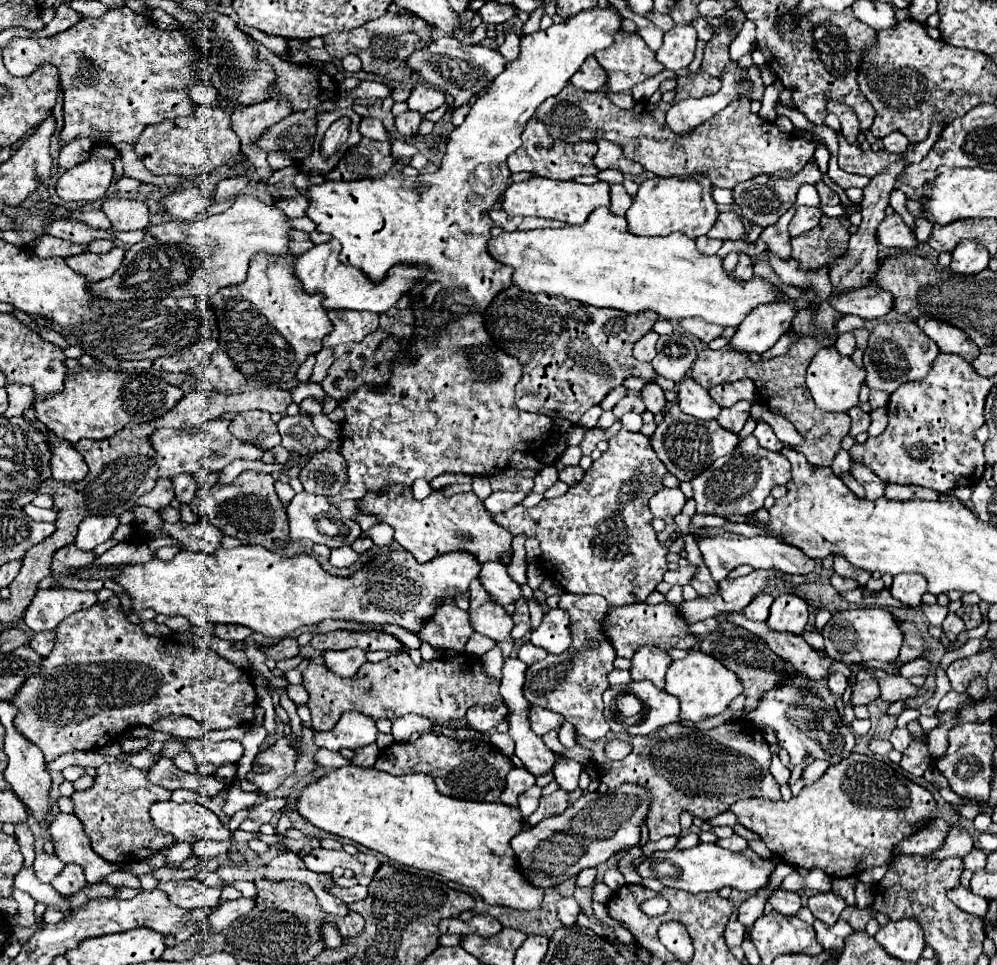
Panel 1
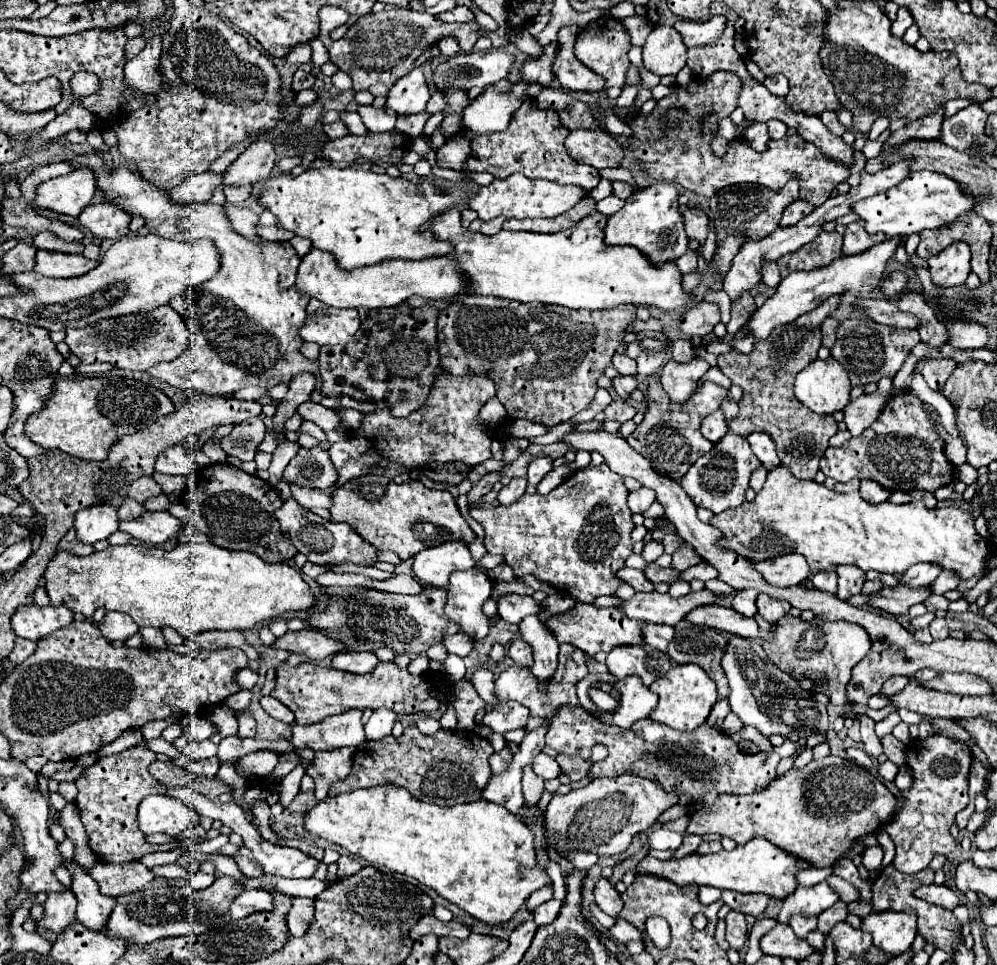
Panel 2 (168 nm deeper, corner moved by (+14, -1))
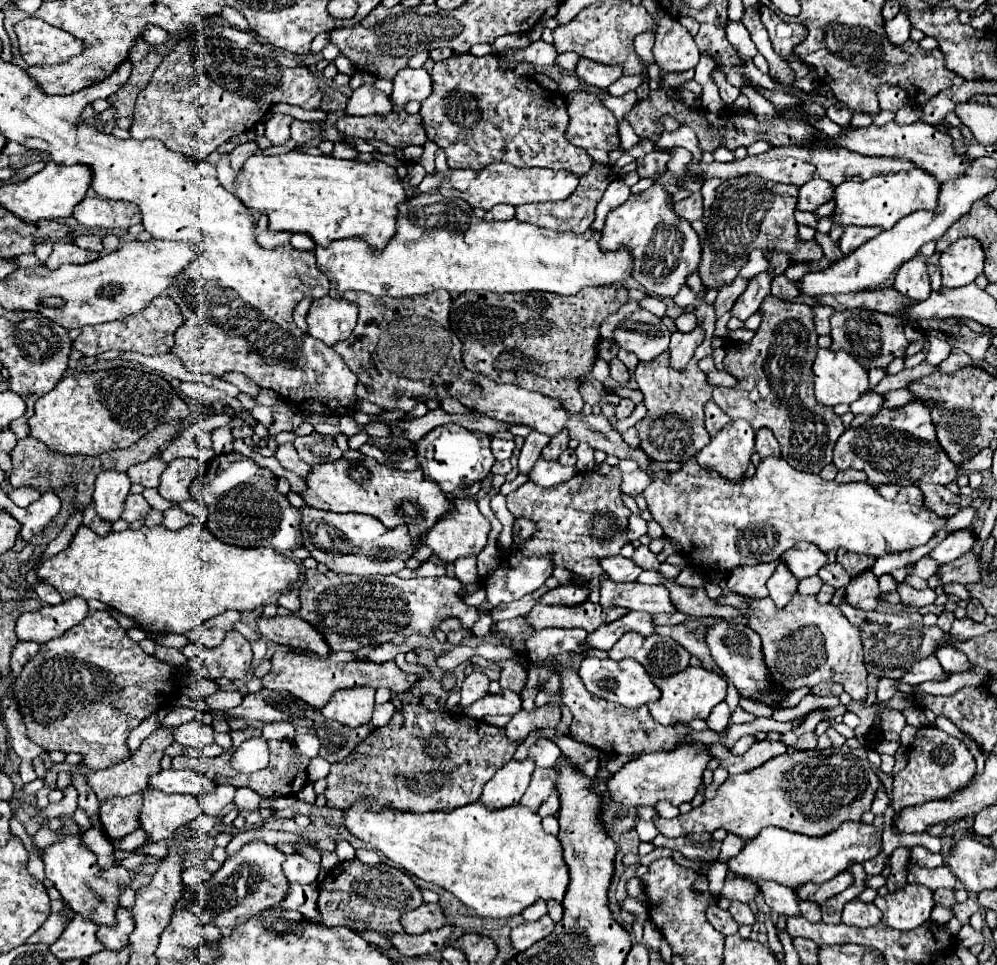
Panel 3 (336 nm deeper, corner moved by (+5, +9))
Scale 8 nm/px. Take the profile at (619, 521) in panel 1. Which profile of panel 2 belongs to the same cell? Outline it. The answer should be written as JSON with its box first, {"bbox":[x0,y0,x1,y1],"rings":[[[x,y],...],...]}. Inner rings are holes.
{"bbox":[470,464,634,604],"rings":[[[602,464],[600,468],[588,466],[578,470],[566,482],[562,482],[562,486],[546,496],[524,494],[510,506],[470,508],[470,516],[484,526],[484,546],[488,554],[502,556],[518,578],[532,574],[534,578],[550,582],[554,588],[570,594],[578,602],[590,604],[596,596],[610,596],[612,592],[616,592],[622,582],[618,582],[614,574],[624,568],[624,560],[632,554],[630,532],[634,524],[632,512],[626,506],[626,494],[628,490],[624,486],[624,478]]]}

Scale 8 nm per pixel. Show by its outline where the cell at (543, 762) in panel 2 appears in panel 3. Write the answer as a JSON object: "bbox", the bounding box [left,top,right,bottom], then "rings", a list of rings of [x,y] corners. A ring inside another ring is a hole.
{"bbox":[529,738,561,768],"rings":[[[539,738],[531,746],[529,752],[539,768],[553,768],[557,764],[557,760],[561,758],[561,750],[555,746],[555,742],[551,742],[547,738]]]}

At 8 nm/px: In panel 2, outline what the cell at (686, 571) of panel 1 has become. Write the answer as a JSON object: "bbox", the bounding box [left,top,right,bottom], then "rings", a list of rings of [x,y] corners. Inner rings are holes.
{"bbox":[616,568,654,592],"rings":[[[622,568],[616,574],[618,580],[630,584],[636,592],[652,592],[654,584],[650,580],[646,580],[646,576],[642,574],[642,570],[634,570],[634,568]]]}

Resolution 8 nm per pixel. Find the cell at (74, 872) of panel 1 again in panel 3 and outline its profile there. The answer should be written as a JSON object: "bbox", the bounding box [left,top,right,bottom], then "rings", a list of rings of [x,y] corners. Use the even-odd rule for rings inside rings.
{"bbox":[27,908,75,946],"rings":[[[65,908],[63,912],[51,912],[49,918],[45,920],[45,924],[43,924],[27,942],[51,946],[51,944],[63,934],[63,928],[67,926],[67,922],[71,920],[73,914],[75,914],[75,912],[71,912],[69,908]]]}

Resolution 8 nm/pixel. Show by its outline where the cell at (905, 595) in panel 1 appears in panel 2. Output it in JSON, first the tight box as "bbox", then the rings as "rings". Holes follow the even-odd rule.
{"bbox":[900,562,942,586],"rings":[[[922,562],[922,564],[914,564],[910,566],[910,570],[906,570],[904,578],[900,580],[902,584],[908,584],[908,586],[930,586],[938,574],[942,572],[942,566],[936,566],[936,564],[930,564],[930,562]]]}

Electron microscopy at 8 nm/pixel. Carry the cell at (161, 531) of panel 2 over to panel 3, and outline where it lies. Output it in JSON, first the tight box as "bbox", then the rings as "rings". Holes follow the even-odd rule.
{"bbox":[123,494,153,524],"rings":[[[129,494],[127,502],[125,502],[125,512],[123,512],[123,520],[127,520],[129,524],[143,520],[153,508],[149,506],[149,502],[141,496],[141,494]]]}

